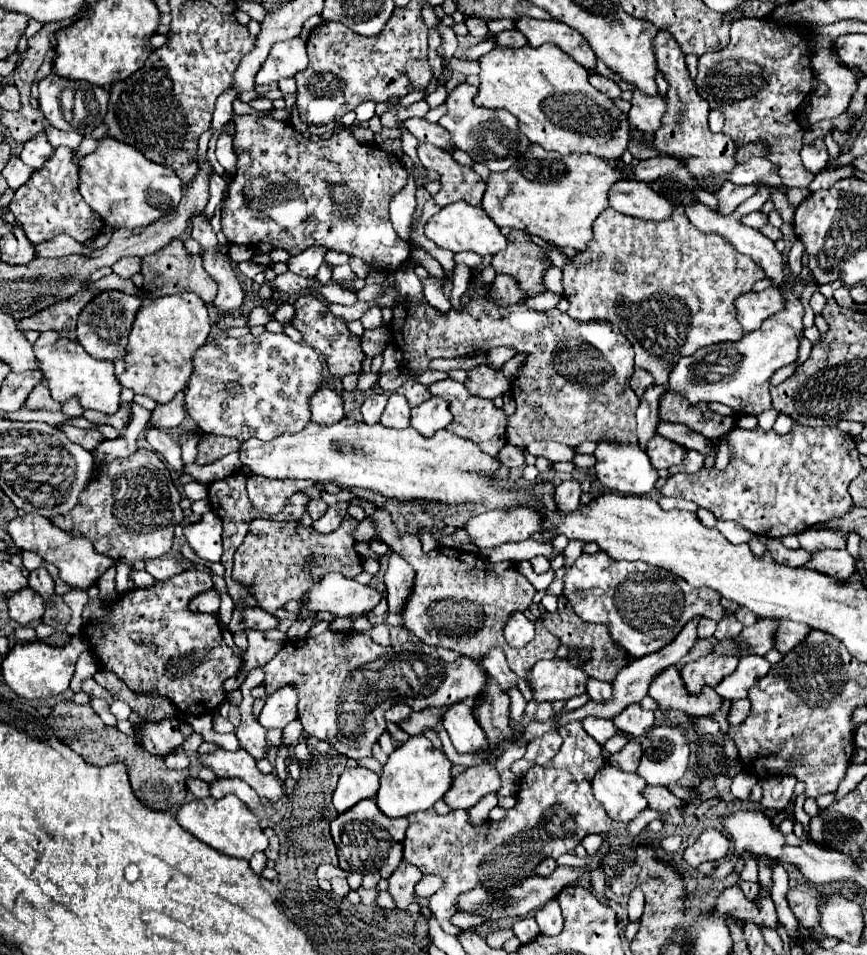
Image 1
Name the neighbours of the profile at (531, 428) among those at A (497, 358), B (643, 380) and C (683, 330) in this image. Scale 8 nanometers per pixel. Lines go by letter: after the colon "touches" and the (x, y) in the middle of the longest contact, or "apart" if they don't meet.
A: touches (502, 346)
B: touches (630, 386)
C: touches (613, 324)

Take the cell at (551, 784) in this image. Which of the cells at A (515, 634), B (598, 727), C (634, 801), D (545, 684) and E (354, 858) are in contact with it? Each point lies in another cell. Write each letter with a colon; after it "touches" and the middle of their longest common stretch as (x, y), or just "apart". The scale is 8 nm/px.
A: apart
B: touches (590, 735)
C: touches (592, 789)
D: apart
E: touches (404, 838)

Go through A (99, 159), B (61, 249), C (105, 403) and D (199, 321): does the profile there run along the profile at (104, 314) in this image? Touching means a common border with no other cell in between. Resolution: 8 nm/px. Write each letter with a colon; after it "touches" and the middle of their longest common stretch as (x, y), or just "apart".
A: apart
B: apart
C: touches (91, 355)
D: touches (131, 329)

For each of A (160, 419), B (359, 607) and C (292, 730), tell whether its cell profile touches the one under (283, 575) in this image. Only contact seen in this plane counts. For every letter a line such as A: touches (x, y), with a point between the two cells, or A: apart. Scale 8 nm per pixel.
A: apart
B: touches (325, 575)
C: apart

